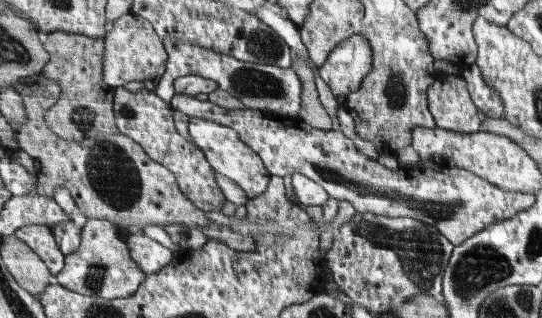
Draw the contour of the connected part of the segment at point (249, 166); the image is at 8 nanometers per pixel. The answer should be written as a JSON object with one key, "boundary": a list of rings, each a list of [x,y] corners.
{"boundary":[[[189,116],[188,130],[196,146],[205,152],[214,170],[236,182],[248,198],[253,199],[266,192],[272,175],[266,168],[265,161],[245,141],[241,140],[240,133],[236,129],[230,125],[220,124],[218,121]]]}

